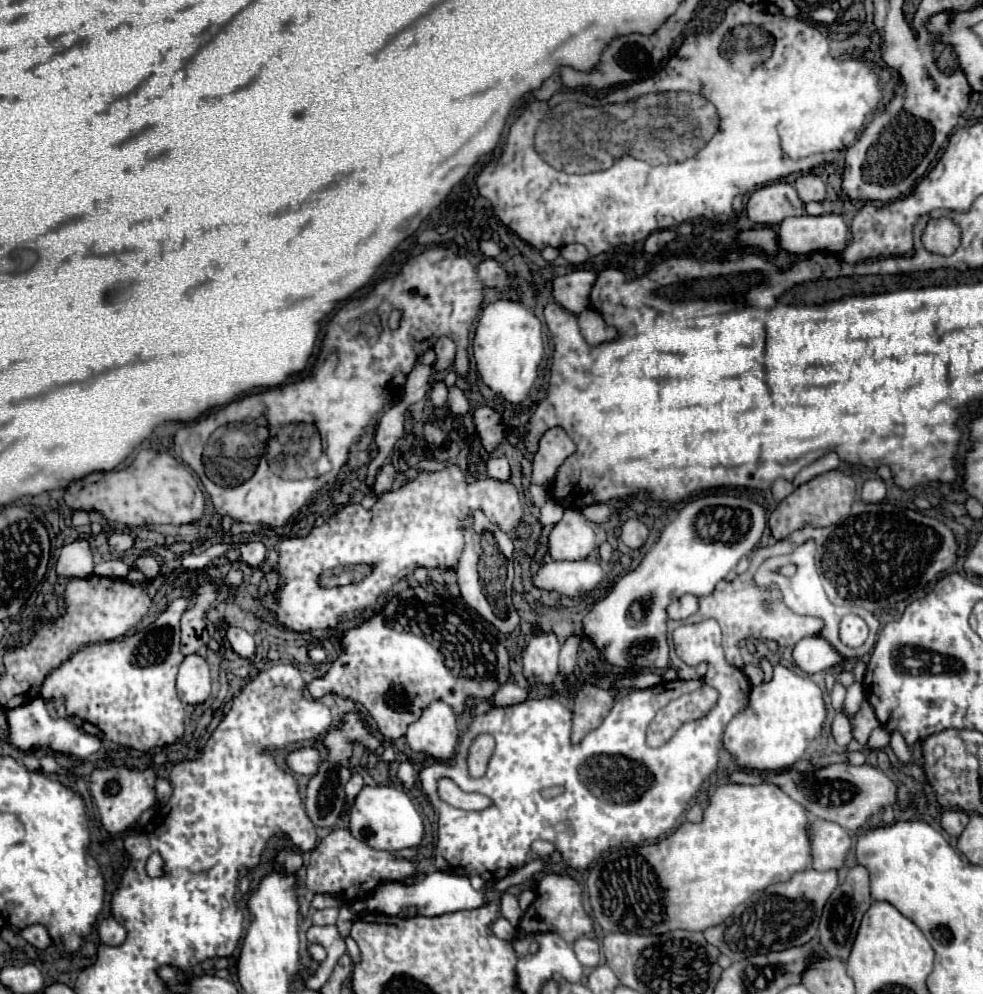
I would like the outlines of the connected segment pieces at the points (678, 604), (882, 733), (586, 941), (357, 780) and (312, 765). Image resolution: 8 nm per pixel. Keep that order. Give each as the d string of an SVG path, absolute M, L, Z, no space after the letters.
M684 595L682 599L674 601L668 607L670 619L686 619L686 617L694 615L696 611L698 611L698 597L694 597L694 595Z
M878 727L878 729L872 731L870 741L868 741L868 747L870 749L882 749L882 747L888 745L888 741L890 741L890 733L884 727Z
M580 937L574 943L574 953L578 957L578 961L584 967L598 967L600 965L600 947L594 939L590 937Z
M352 775L350 781L346 783L346 803L354 803L358 791L364 787L364 781L360 775Z
M306 747L306 749L298 749L294 753L288 755L288 765L296 775L316 775L318 767L320 767L320 751L314 747Z

